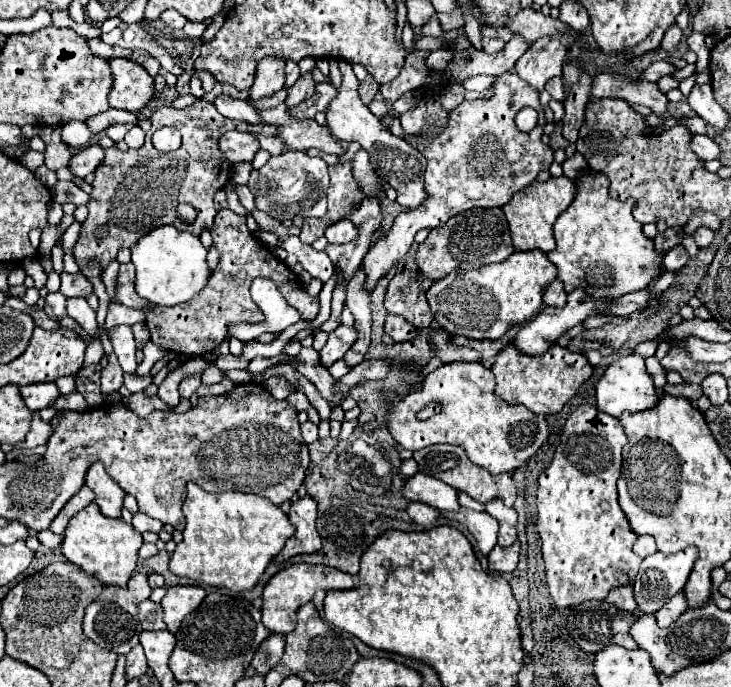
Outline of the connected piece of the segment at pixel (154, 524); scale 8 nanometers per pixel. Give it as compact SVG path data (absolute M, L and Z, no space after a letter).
M138 513L138 515L134 515L134 519L132 519L132 525L134 525L134 529L136 529L136 531L140 531L140 533L144 533L144 531L158 533L158 531L162 529L162 523L160 523L158 519L152 519L152 517L144 515L144 513Z

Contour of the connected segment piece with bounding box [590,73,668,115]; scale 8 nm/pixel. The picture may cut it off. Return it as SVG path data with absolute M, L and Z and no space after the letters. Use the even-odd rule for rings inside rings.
M596 73L592 77L592 97L614 97L624 99L630 105L646 105L654 115L664 115L668 111L668 99L658 89L656 83L648 83L644 79L630 79L614 73Z

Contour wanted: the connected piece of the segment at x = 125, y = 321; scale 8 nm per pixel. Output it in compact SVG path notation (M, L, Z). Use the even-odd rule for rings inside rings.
M111 302L106 316L105 329L110 330L120 325L132 326L144 323L145 314L142 310L134 310L120 304Z

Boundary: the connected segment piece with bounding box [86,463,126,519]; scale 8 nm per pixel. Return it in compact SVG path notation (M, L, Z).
M94 463L88 469L86 485L96 493L96 501L94 503L100 507L100 511L106 517L112 517L112 519L120 517L126 493L108 477L108 473L104 471L102 463Z

